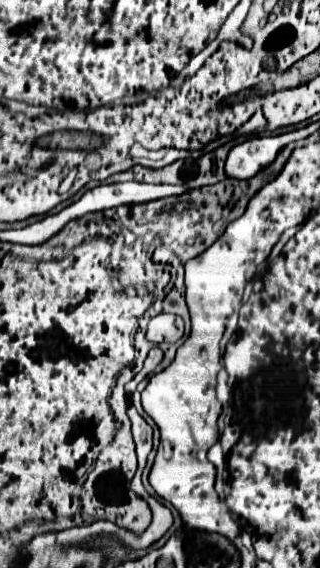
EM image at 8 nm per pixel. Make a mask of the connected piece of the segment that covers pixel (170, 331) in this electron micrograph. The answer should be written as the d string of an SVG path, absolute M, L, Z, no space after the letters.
M159 314L149 322L147 340L177 342L183 336L183 320L177 314Z

